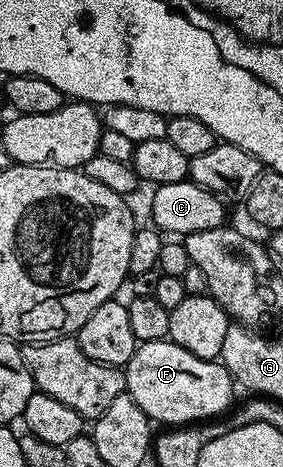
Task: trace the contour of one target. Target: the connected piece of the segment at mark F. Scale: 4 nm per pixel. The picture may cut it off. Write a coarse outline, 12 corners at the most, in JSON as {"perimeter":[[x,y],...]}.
{"perimeter":[[169,340],[141,343],[125,393],[155,423],[225,415],[221,361]]}

